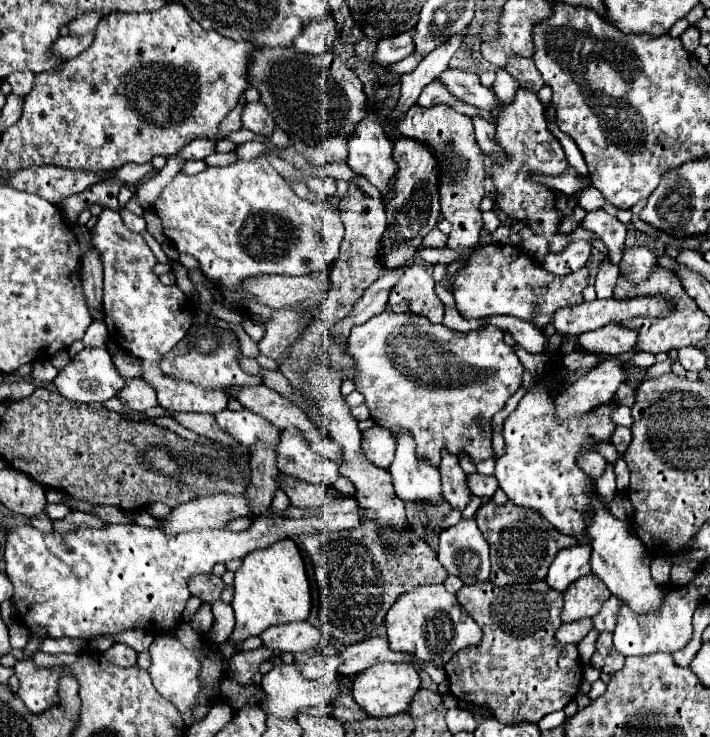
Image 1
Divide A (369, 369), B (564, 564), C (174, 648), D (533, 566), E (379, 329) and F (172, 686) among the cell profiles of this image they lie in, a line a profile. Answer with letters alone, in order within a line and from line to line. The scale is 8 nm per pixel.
A E
B
C F
D

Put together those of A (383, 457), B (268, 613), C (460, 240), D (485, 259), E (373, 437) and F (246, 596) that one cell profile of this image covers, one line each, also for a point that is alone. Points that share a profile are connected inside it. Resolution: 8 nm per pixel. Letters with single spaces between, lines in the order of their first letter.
A E
B F
C
D

